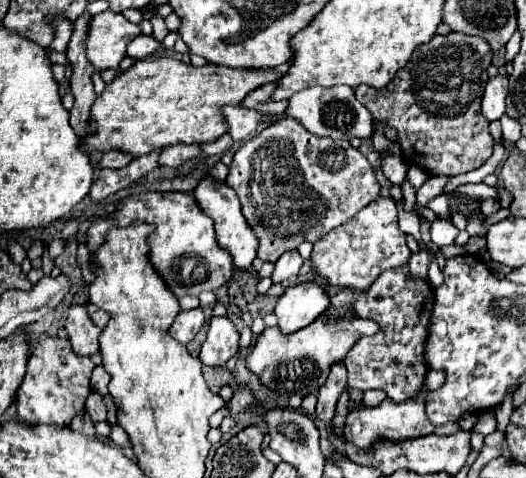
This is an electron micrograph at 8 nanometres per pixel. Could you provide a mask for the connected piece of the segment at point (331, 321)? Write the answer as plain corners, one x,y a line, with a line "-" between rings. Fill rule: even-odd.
349,306
343,308
327,308
313,324
293,332
293,334
283,334
279,332
279,326
265,328
249,356
245,358
247,368
259,378
261,386
269,388
281,398
289,398
299,394
301,398
307,394
317,394
317,390
323,386
327,380
331,364
343,360
347,350
365,334
373,336
379,332
379,326
373,320
367,318
357,318
353,316

